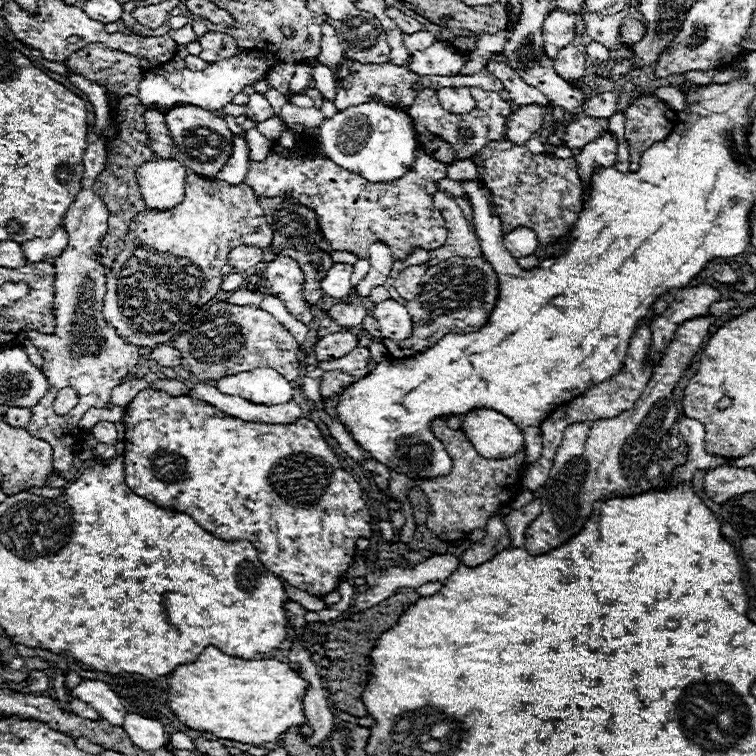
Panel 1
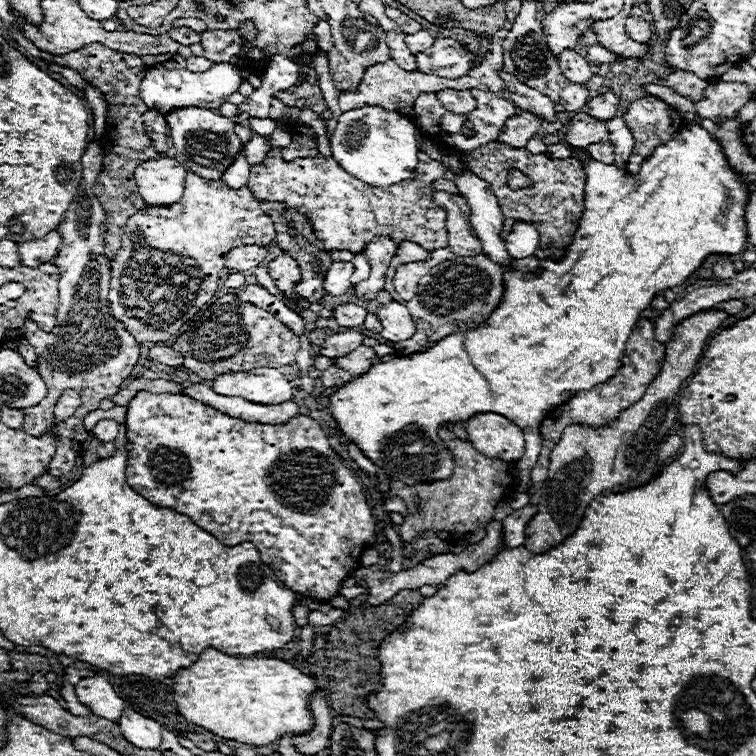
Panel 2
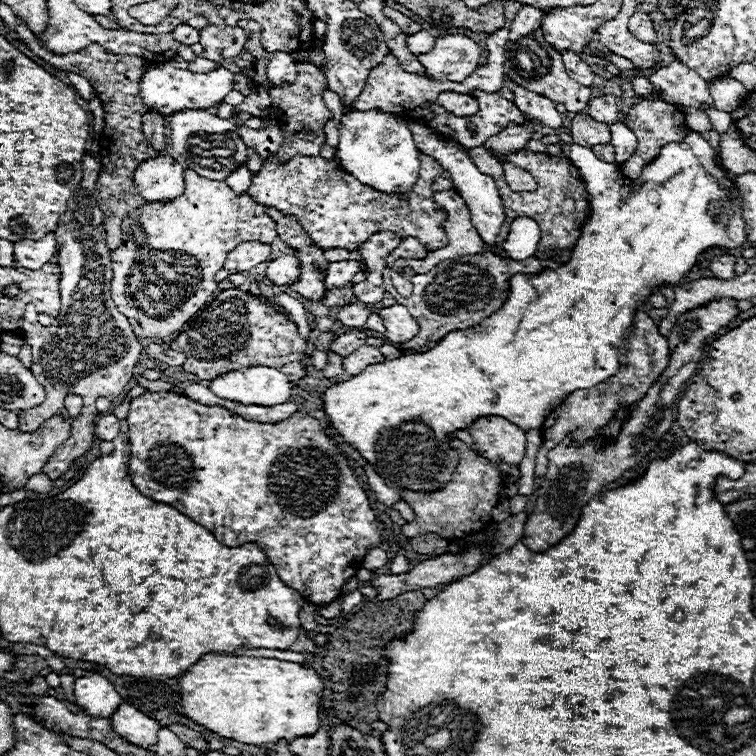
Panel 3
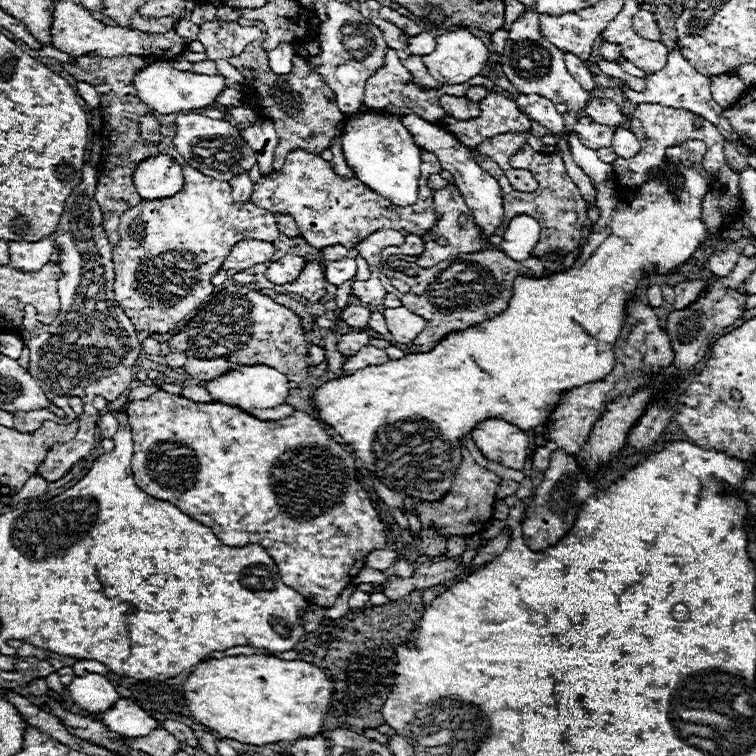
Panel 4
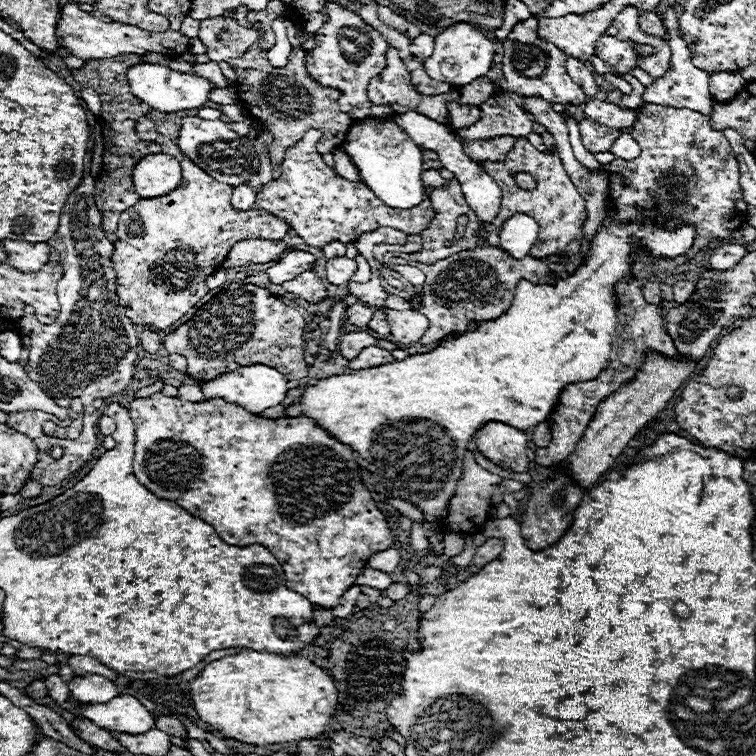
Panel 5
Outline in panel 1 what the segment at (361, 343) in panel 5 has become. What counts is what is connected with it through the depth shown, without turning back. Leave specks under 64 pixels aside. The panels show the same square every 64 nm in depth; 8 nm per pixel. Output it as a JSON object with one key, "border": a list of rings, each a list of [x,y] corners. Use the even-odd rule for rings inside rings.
{"border":[[[336,332],[336,334],[328,334],[322,340],[318,340],[318,344],[314,344],[314,354],[318,362],[324,362],[332,358],[342,358],[356,346],[358,346],[358,338],[354,334]]]}

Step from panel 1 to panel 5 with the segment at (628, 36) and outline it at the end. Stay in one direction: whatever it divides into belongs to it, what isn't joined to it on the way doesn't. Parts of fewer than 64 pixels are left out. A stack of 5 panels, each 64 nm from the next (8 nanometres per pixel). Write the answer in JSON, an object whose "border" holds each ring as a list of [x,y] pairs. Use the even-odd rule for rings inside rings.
{"border":[[[642,12],[642,14],[638,16],[638,20],[640,20],[638,26],[640,26],[646,34],[652,34],[652,36],[656,36],[656,38],[662,38],[662,36],[666,34],[666,30],[664,30],[662,20],[658,18],[658,14],[654,14],[654,12]]]}

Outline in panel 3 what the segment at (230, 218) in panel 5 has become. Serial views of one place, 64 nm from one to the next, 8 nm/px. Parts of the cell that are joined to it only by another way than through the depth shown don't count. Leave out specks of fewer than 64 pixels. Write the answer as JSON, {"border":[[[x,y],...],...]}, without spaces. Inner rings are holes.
{"border":[[[186,170],[186,190],[180,198],[164,204],[148,202],[136,208],[124,218],[122,232],[122,244],[110,256],[114,272],[110,294],[116,310],[128,318],[136,338],[166,338],[180,332],[182,326],[212,298],[218,286],[214,276],[222,268],[226,254],[242,242],[272,244],[276,238],[276,224],[250,194],[234,194],[224,180],[212,182],[198,176],[194,170]],[[188,256],[196,262],[188,262]]]}

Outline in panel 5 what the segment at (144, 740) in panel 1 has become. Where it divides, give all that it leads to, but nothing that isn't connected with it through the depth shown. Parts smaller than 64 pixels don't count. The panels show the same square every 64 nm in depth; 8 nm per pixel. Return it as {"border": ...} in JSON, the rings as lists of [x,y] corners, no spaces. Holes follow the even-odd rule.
{"border":[[[122,694],[120,698],[112,698],[108,704],[80,704],[80,710],[84,718],[98,722],[98,726],[106,726],[106,730],[110,732],[144,734],[156,728],[152,714],[134,696],[126,694]]]}

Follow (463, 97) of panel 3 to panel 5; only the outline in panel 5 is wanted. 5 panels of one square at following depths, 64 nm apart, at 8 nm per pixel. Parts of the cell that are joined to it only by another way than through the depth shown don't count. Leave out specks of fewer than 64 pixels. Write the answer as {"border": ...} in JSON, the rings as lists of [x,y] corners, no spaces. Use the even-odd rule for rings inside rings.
{"border":[[[448,102],[446,108],[448,108],[448,122],[452,126],[468,126],[470,122],[476,122],[480,118],[480,108],[478,106]]]}

